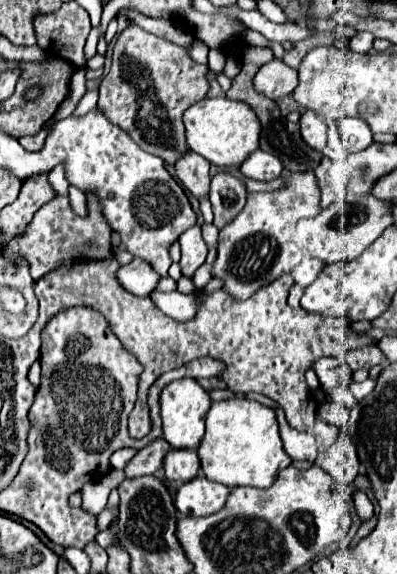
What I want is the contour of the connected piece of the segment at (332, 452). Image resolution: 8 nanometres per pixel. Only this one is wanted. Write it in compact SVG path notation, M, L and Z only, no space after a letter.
M339 436L335 444L323 448L315 464L321 466L325 472L329 472L335 482L347 482L347 484L355 480L359 470L359 458L349 436Z

